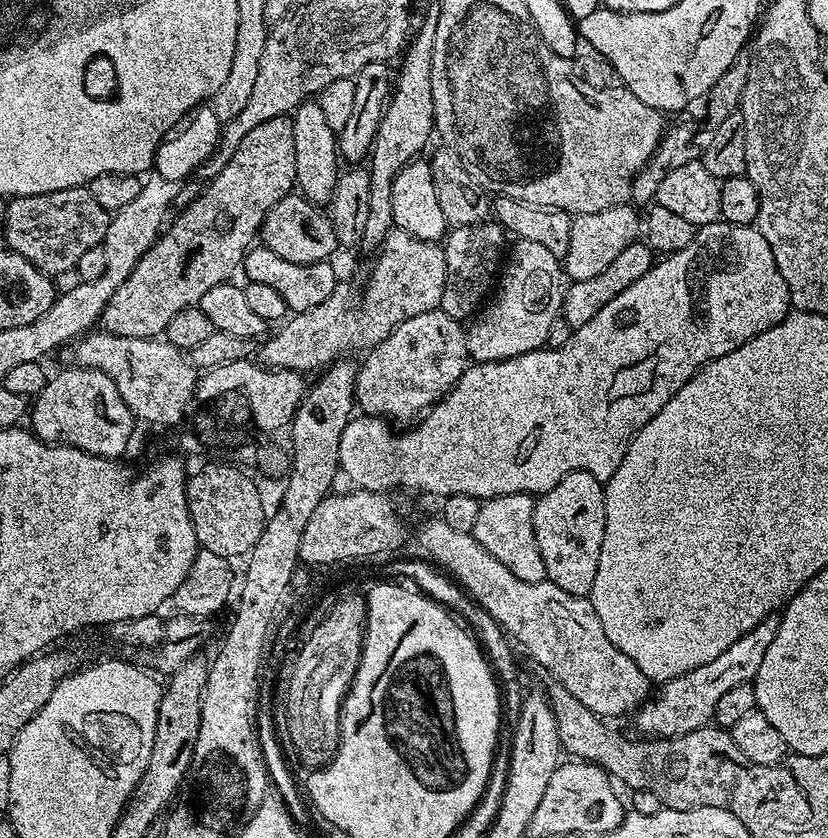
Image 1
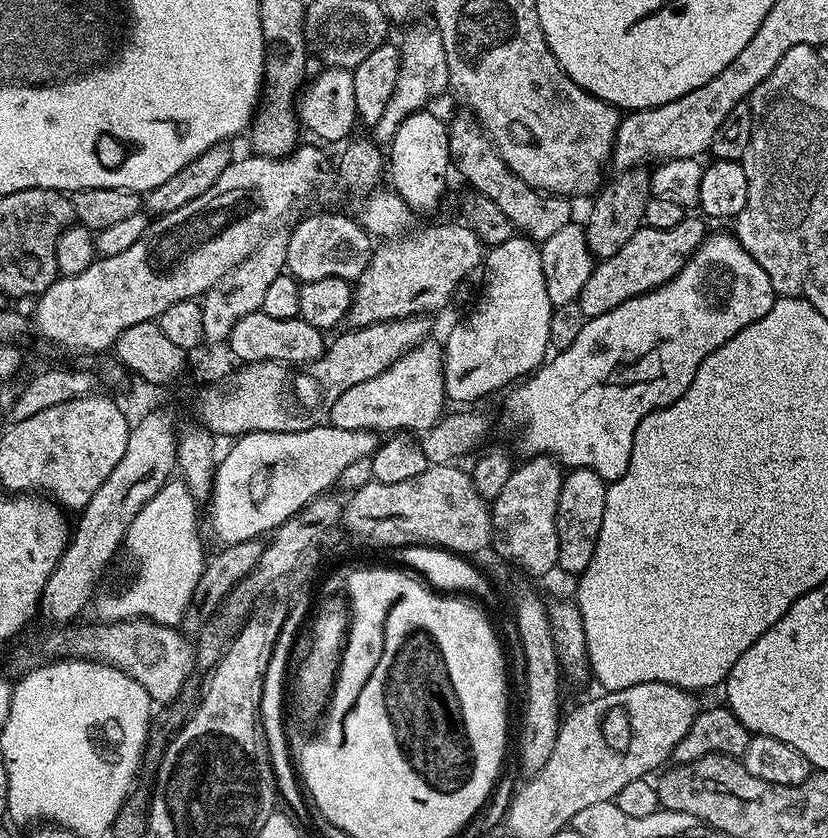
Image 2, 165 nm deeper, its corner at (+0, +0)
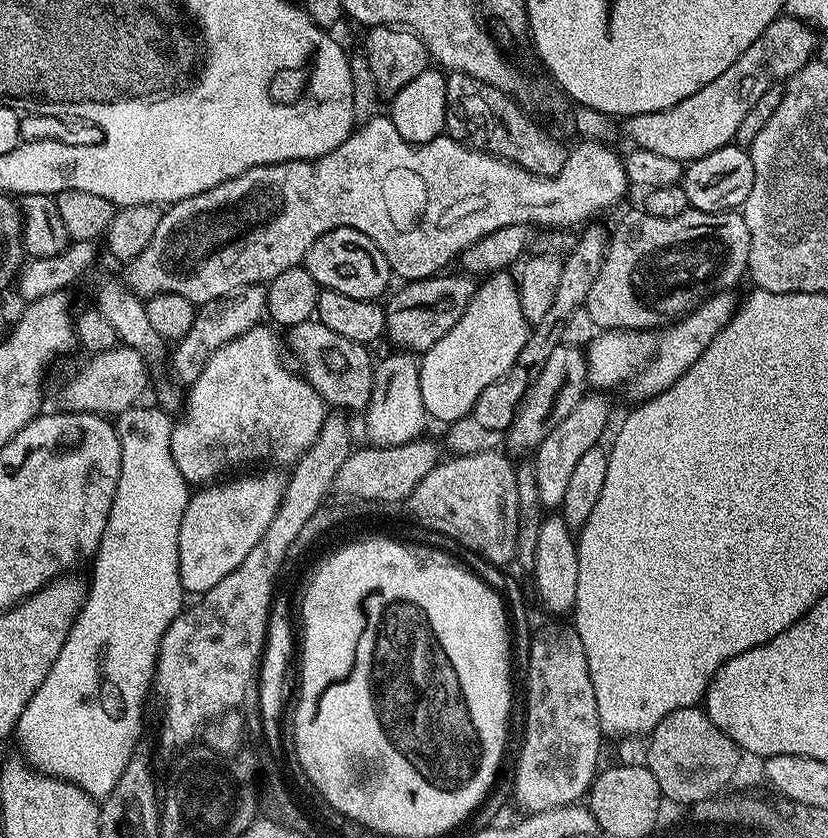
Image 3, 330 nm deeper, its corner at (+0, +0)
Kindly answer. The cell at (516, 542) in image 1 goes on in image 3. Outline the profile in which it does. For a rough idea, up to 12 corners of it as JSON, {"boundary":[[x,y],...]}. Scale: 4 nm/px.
{"boundary":[[585,394],[534,450],[538,498],[559,509],[575,464],[608,428]]}

